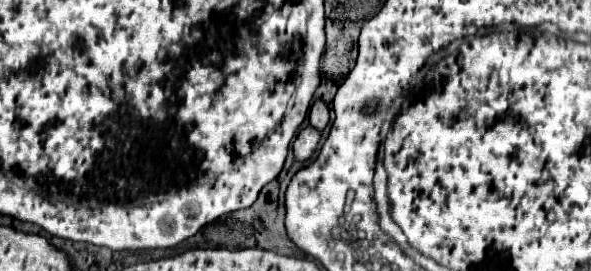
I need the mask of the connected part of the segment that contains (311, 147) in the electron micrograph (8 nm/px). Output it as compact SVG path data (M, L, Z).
M311 126L303 128L303 130L297 134L295 142L293 142L295 160L297 160L297 162L307 162L307 160L313 156L313 152L315 152L315 148L317 148L317 144L319 144L319 138L321 138L321 134L319 134L315 128L311 128Z

